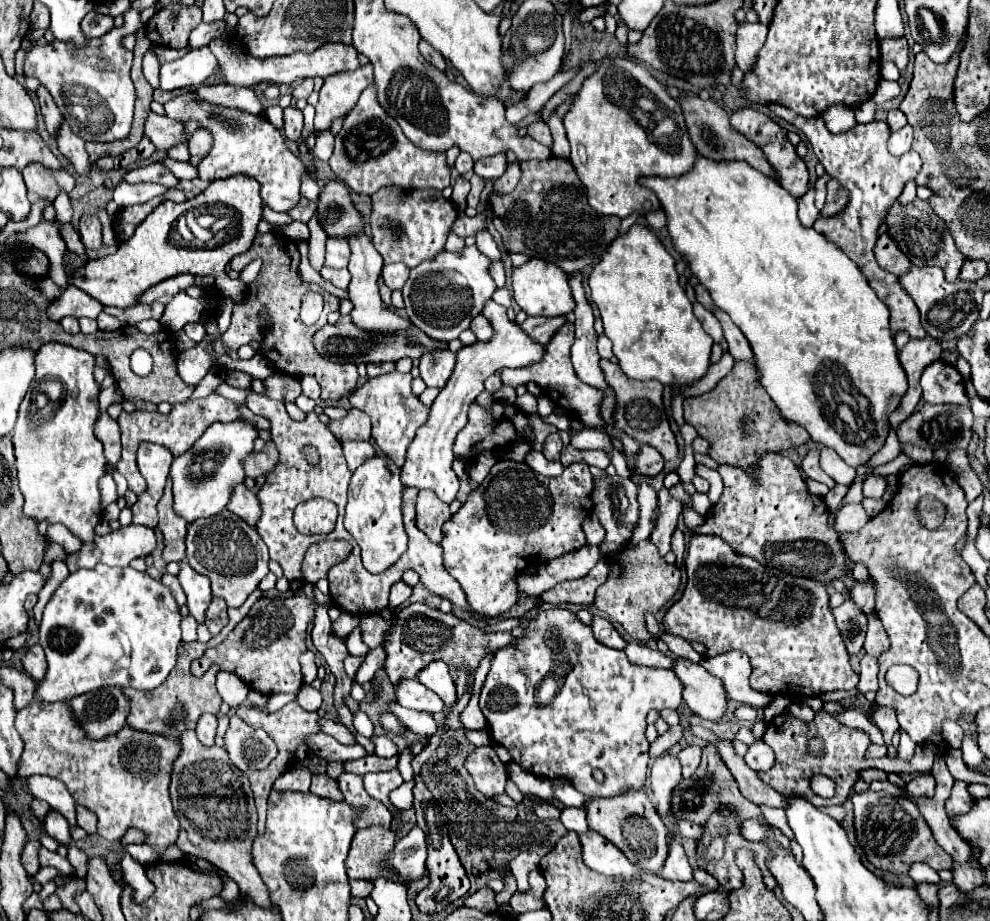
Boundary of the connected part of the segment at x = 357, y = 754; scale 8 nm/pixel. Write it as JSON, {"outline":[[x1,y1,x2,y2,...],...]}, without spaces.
{"outline":[[314,734,310,736,310,740,306,740,306,746,311,750,313,755,317,755,328,762,334,762,334,760,358,760,362,758,366,752,360,744,340,744,337,740,334,740,332,736,326,736,326,734]]}

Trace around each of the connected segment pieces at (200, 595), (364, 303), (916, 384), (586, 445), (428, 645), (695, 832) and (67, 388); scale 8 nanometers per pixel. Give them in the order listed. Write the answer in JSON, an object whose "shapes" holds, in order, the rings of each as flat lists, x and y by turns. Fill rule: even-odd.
{"shapes":[[[186,560,180,562,180,572,178,572,178,580,180,586,186,592,186,606,190,610,190,614,198,620,204,622,204,612,206,606,212,600,212,592,210,592,210,580,206,580,206,576,200,576,196,570,192,570]],[[358,232,358,236,348,236,348,244,352,250,350,256,350,264,348,264,348,272,352,274,348,292,350,292,350,300,354,304,352,310,352,320,358,328,364,328,368,332,398,332,398,330,406,330,410,326,410,322,406,320,404,314,396,314,396,312,388,312,380,300,378,294,378,278,380,278,380,270,382,270,382,256,378,254,378,250,374,248,374,244,370,242,370,238,364,232]],[[926,336,926,340,910,340,906,348,900,352,900,364,908,378,908,390,902,396,902,408,904,412,912,414,916,404,920,402,922,390,920,390,920,376,926,366,936,362,940,358,940,346,934,344,934,338]],[[582,430,578,434,572,434,572,442,576,450,604,450,606,454,612,452,610,436,596,430]],[[426,604,404,606,398,612,398,624,394,624,394,632,390,632,390,636,382,636,382,632,386,632,386,624,390,624,390,620,382,620,382,616,362,616,360,622,362,638,368,648,386,644,386,674,392,684,402,678,416,678,416,674,432,660,444,660,456,668,466,664,472,672,488,652,494,652,494,648,488,648,488,642,492,640,490,634,484,634,480,628,456,618,454,614,442,614]],[[682,820,680,824,680,836,682,838,690,838,690,840,698,840,698,836,704,832,702,826,698,824,690,824,690,820]],[[50,342,38,350,34,362,36,362,36,378,28,390,30,398,24,398,24,404,20,408,18,428,14,436,18,486,24,496,24,514,34,518,36,522,46,520,48,524,64,524,70,532,74,532,84,542,84,554,92,554,98,548,94,526,102,518,98,482,106,474,106,458,102,452,102,442,94,436,94,424,98,420,98,394,100,394,100,388,92,376,94,356,72,346],[50,388,56,388,56,390,60,388,60,390,56,394,54,392,50,394,48,392],[38,394,46,394,50,398,62,396,64,400,54,414,40,414,40,416,30,414,28,416,26,412,32,412,32,410,26,408,26,404,28,400,32,404,32,396,38,396]]]}

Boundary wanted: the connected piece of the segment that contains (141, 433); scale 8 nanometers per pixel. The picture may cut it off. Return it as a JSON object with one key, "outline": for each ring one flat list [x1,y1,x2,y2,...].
{"outline":[[210,394,206,398,200,400,188,400,186,404,176,404,172,406,170,414,160,414,160,412,142,412,136,410,132,414,122,412,118,416,118,426,122,432,122,458,116,466,118,472,122,472,128,480,128,488,136,494,140,494,146,489,146,481,140,474,136,463,136,451,138,444,148,440,148,442,160,442,162,446,166,446,172,456,182,456,182,452,186,452,186,448,190,448,190,444,194,444,194,440,198,440,198,436,202,436,202,432,206,432,206,428,214,422,234,422,238,418,238,410,234,408,236,404,232,400,226,400,218,394]]}

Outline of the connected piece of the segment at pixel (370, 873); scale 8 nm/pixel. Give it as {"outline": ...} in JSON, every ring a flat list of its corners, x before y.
{"outline":[[370,826,358,830,352,840,350,854,346,858,346,870,350,879,375,880,385,877,407,887,406,882,400,882,396,876,376,868,376,864,380,862,380,854,392,850,398,834,400,828,382,828,382,826]]}

